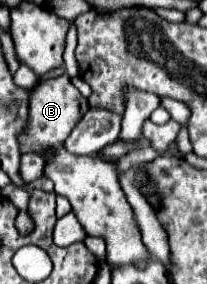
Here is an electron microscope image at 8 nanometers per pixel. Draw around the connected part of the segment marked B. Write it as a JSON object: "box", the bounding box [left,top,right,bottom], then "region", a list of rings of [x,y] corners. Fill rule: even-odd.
{"box":[17,74,158,266],"region":[[[67,74],[41,82],[29,96],[29,118],[27,118],[25,128],[17,136],[21,154],[33,152],[45,158],[43,176],[53,180],[55,192],[63,194],[71,202],[73,214],[77,216],[85,232],[89,236],[105,238],[109,264],[121,266],[121,264],[135,262],[137,266],[143,266],[151,256],[145,244],[141,242],[141,232],[135,226],[133,210],[119,186],[117,170],[125,170],[133,162],[139,162],[139,160],[151,162],[153,158],[158,157],[158,154],[155,154],[153,148],[145,148],[143,152],[137,150],[119,158],[117,164],[109,164],[95,156],[77,156],[77,154],[67,152],[63,142],[67,140],[69,132],[77,126],[77,122],[87,110],[89,110],[87,98],[81,96],[81,92],[71,84],[71,78]],[[71,164],[73,164],[73,170],[71,170]]]}

